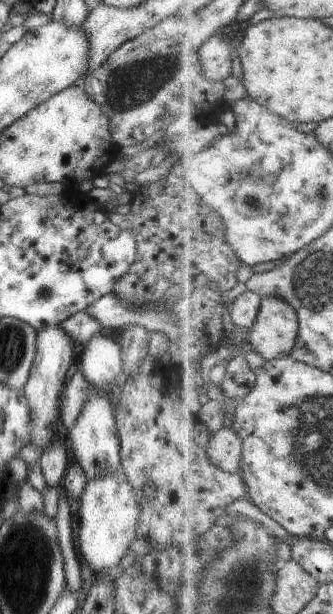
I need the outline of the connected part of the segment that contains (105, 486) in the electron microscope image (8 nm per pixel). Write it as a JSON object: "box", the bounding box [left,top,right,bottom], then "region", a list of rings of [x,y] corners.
{"box":[77,469,139,572],"region":[[[123,469],[106,474],[97,480],[88,480],[78,501],[77,543],[80,559],[99,572],[118,564],[120,558],[128,553],[128,545],[135,538],[139,507]]]}

